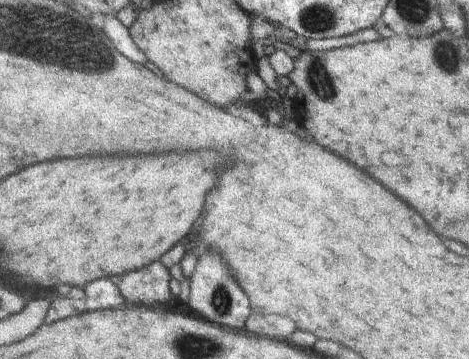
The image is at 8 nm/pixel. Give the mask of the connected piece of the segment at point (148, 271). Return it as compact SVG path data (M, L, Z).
M159 260L149 267L125 275L119 287L128 299L128 304L157 305L169 303L173 299L173 291L169 285L171 279L171 271Z

